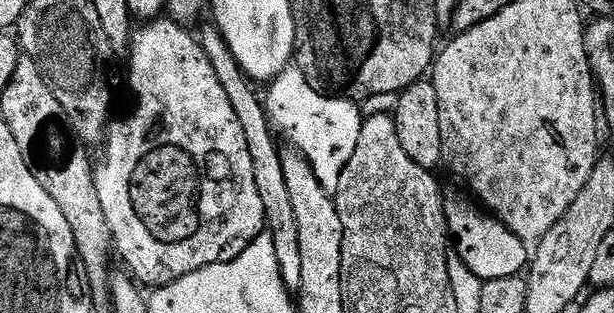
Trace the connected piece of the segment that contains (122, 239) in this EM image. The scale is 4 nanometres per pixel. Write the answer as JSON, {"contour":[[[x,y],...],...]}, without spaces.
{"contour":[[[159,17],[153,21],[147,22],[145,25],[139,26],[137,30],[133,32],[130,40],[130,48],[128,52],[128,60],[130,59],[130,87],[134,90],[134,95],[138,98],[138,108],[134,111],[134,116],[131,119],[126,119],[123,123],[115,122],[113,126],[109,128],[108,134],[104,140],[104,148],[106,152],[102,155],[102,160],[97,160],[94,167],[94,185],[96,187],[96,197],[100,197],[100,209],[104,209],[104,217],[108,221],[108,229],[112,233],[114,238],[114,251],[120,258],[126,262],[125,270],[129,272],[131,276],[143,288],[150,287],[149,289],[157,289],[160,287],[167,287],[170,283],[175,283],[180,277],[188,277],[188,273],[196,273],[200,269],[204,269],[208,265],[213,263],[227,263],[230,259],[235,257],[244,250],[248,244],[250,244],[257,235],[263,234],[266,231],[266,214],[264,213],[264,201],[260,201],[260,192],[256,189],[256,173],[252,173],[252,157],[248,153],[248,141],[244,138],[244,128],[240,126],[240,117],[236,117],[236,113],[232,109],[232,104],[228,102],[228,97],[224,94],[224,85],[220,85],[219,78],[216,77],[216,72],[212,69],[212,63],[208,61],[208,53],[204,53],[201,43],[193,34],[189,35],[187,28],[181,23],[174,22],[169,17]]]}

